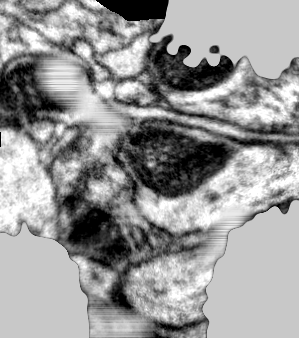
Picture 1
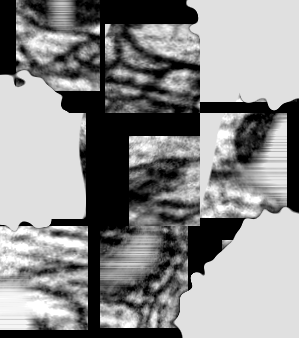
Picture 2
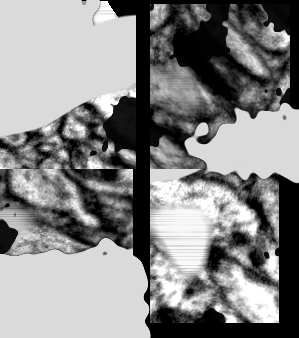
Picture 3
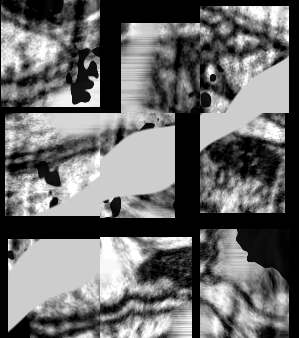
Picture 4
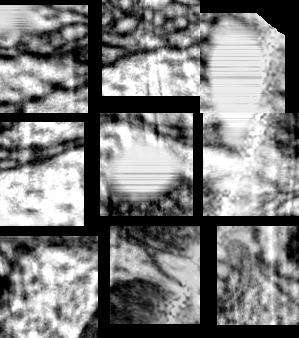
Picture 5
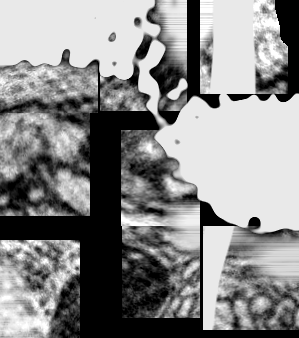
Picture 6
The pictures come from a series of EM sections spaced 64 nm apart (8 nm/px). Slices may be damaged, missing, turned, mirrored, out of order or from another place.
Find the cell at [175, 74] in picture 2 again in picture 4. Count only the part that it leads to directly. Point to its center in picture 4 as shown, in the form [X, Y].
[242, 41]

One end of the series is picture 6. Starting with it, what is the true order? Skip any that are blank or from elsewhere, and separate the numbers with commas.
6, 3, 4, 1, 5, 2

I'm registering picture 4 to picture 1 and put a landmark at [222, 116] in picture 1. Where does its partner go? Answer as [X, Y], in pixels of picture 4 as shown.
[141, 322]

